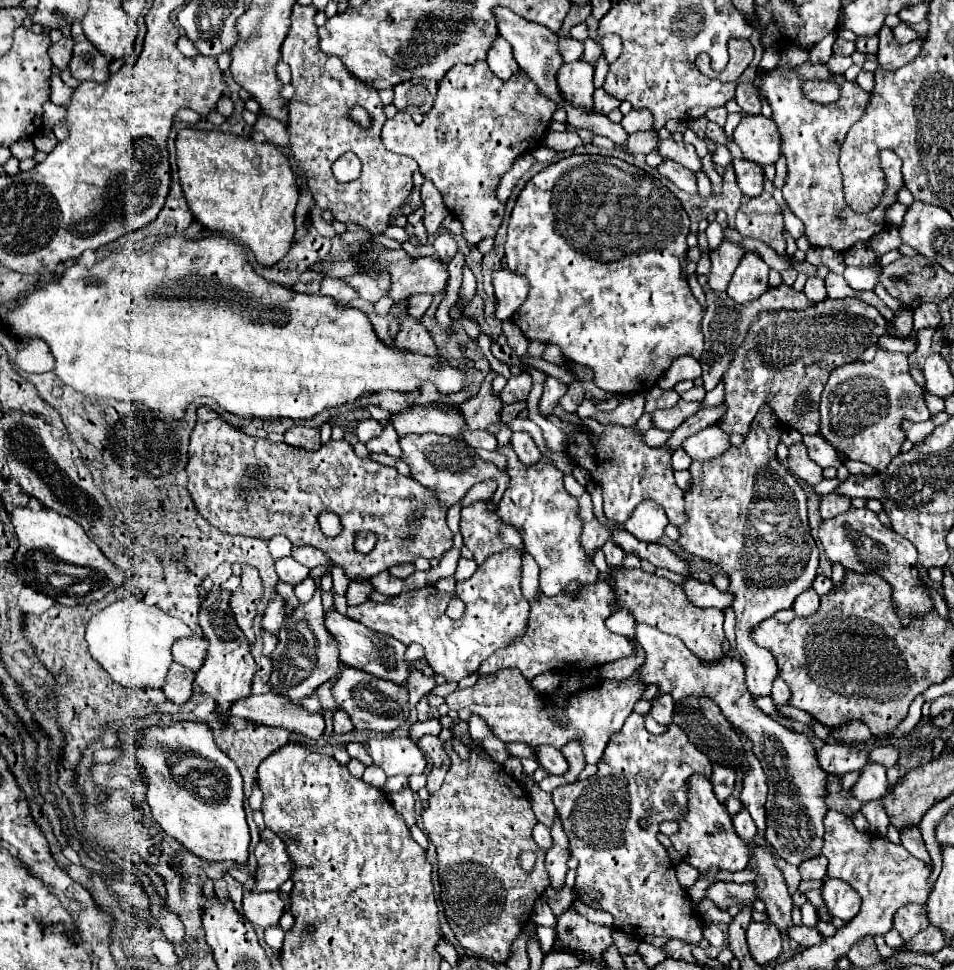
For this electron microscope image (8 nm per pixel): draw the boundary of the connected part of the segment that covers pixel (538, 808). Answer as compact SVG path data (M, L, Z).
M535 782L533 784L533 790L531 790L531 802L533 802L533 812L537 816L539 822L543 822L547 828L551 826L551 818L555 818L555 806L551 802L551 794L543 792L539 788L539 784Z

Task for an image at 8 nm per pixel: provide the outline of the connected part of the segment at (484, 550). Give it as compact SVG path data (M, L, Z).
M475 502L461 510L459 532L463 534L463 542L473 552L477 564L483 564L487 556L493 556L507 548L523 550L519 532L511 526L505 526L495 512L491 514L485 502Z

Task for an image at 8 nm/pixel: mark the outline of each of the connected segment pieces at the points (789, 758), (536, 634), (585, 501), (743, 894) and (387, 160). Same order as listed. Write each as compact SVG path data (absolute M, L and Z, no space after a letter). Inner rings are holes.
M637 624L635 630L635 638L641 642L647 654L641 668L641 676L647 684L659 684L659 692L671 694L675 700L683 700L687 696L705 696L713 700L721 708L723 716L753 742L755 756L759 758L769 784L765 810L767 842L771 848L777 850L783 860L795 866L807 858L819 856L823 848L823 818L827 814L823 798L827 774L815 760L811 740L799 732L783 728L755 706L745 684L745 672L739 658L727 656L713 666L705 666L679 638L667 636L647 624Z
M525 552L521 588L531 604L527 634L523 638L515 640L511 646L501 648L495 654L491 654L479 668L481 676L493 674L501 668L519 668L523 672L523 676L527 680L531 680L537 674L547 672L547 670L599 668L607 662L633 654L633 646L625 636L613 634L611 630L605 628L605 620L617 610L615 592L611 592L611 586L607 582L601 580L597 584L591 584L581 594L575 594L575 596L561 592L553 598L547 598L539 590L539 566L535 564L533 556L529 556ZM537 594L539 594L539 600L535 600Z
M584 492L578 498L579 511L578 515L583 522L590 522L594 519L593 505L588 492Z
M717 882L713 884L705 898L711 898L721 910L727 910L727 906L741 904L745 900L757 900L755 888L751 882L747 884L735 884L735 882Z
M295 4L291 30L281 46L281 58L291 66L291 86L295 88L295 94L289 100L291 150L309 176L309 190L319 210L331 210L333 218L343 224L359 224L371 234L383 234L389 214L399 208L413 190L411 176L417 170L417 164L409 156L393 154L383 146L381 128L387 118L377 90L357 80L339 58L319 50L319 34L313 20L315 14L317 10L313 6L305 8ZM355 104L363 106L373 116L369 134L347 118L347 112ZM345 152L357 154L363 162L361 176L349 184L337 182L331 172L333 162Z

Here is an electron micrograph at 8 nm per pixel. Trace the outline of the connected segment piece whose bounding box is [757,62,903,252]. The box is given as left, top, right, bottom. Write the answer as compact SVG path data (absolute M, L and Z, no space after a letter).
M801 64L795 70L773 70L761 74L757 84L761 92L767 96L773 108L773 120L777 122L783 136L783 156L787 158L787 180L783 186L783 196L789 208L797 218L805 224L805 236L811 246L833 248L835 252L847 252L857 242L869 242L875 234L885 228L885 210L897 202L897 192L903 188L901 176L901 160L891 150L879 153L883 170L887 172L887 192L879 202L879 208L857 214L851 212L843 200L843 184L839 170L839 148L849 132L849 128L863 116L867 108L869 94L861 90L857 82L849 82L849 86L841 86L841 98L833 104L815 104L807 100L801 92L803 80L825 80L829 78L829 70L817 70L817 66Z

